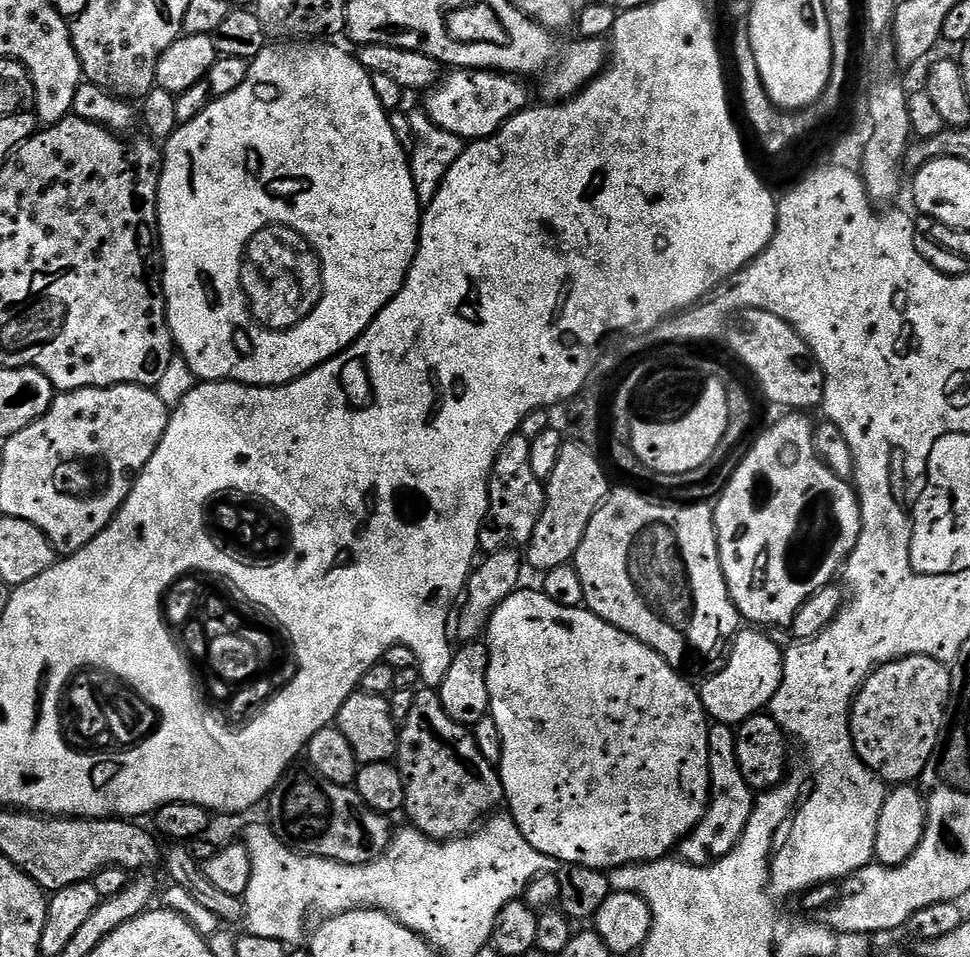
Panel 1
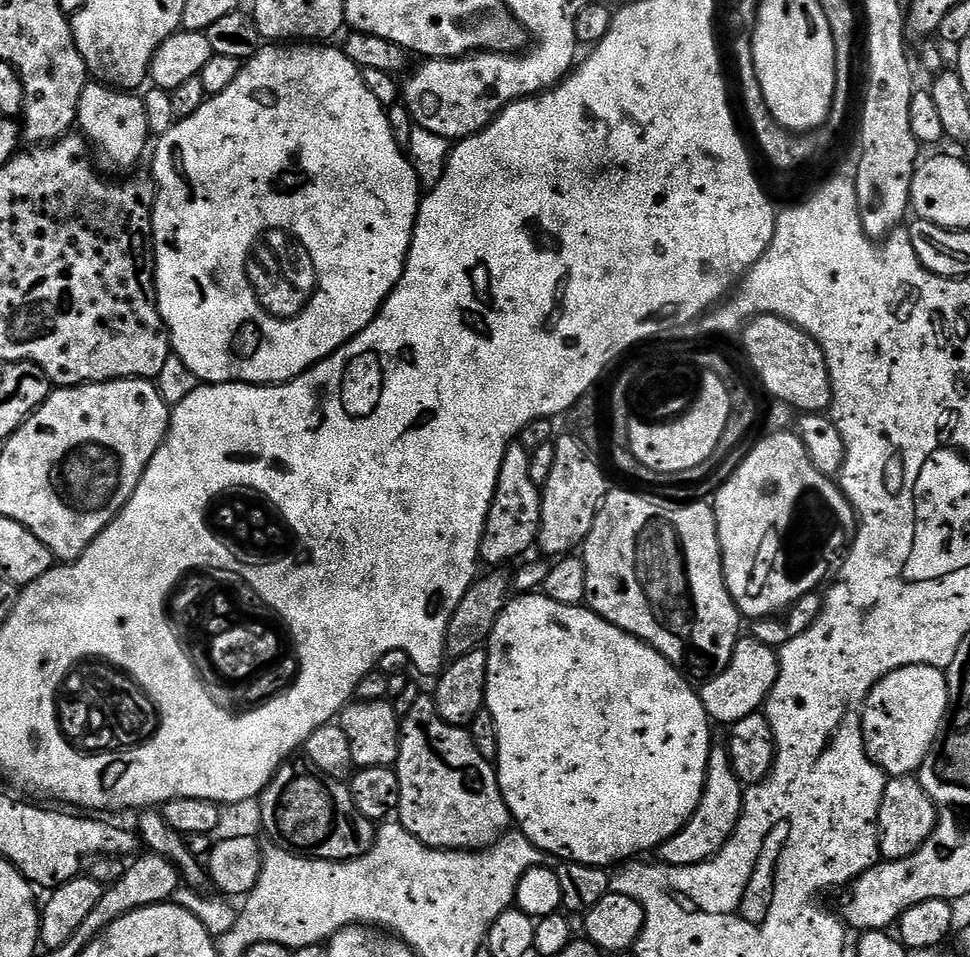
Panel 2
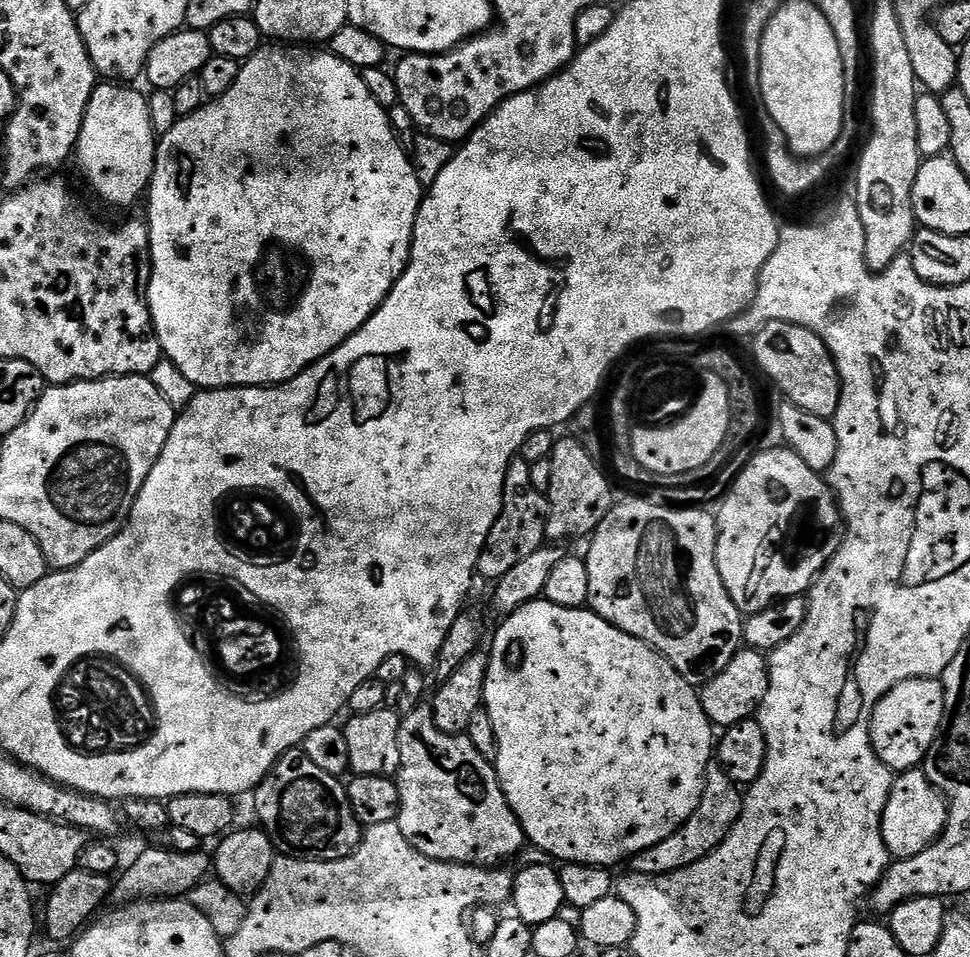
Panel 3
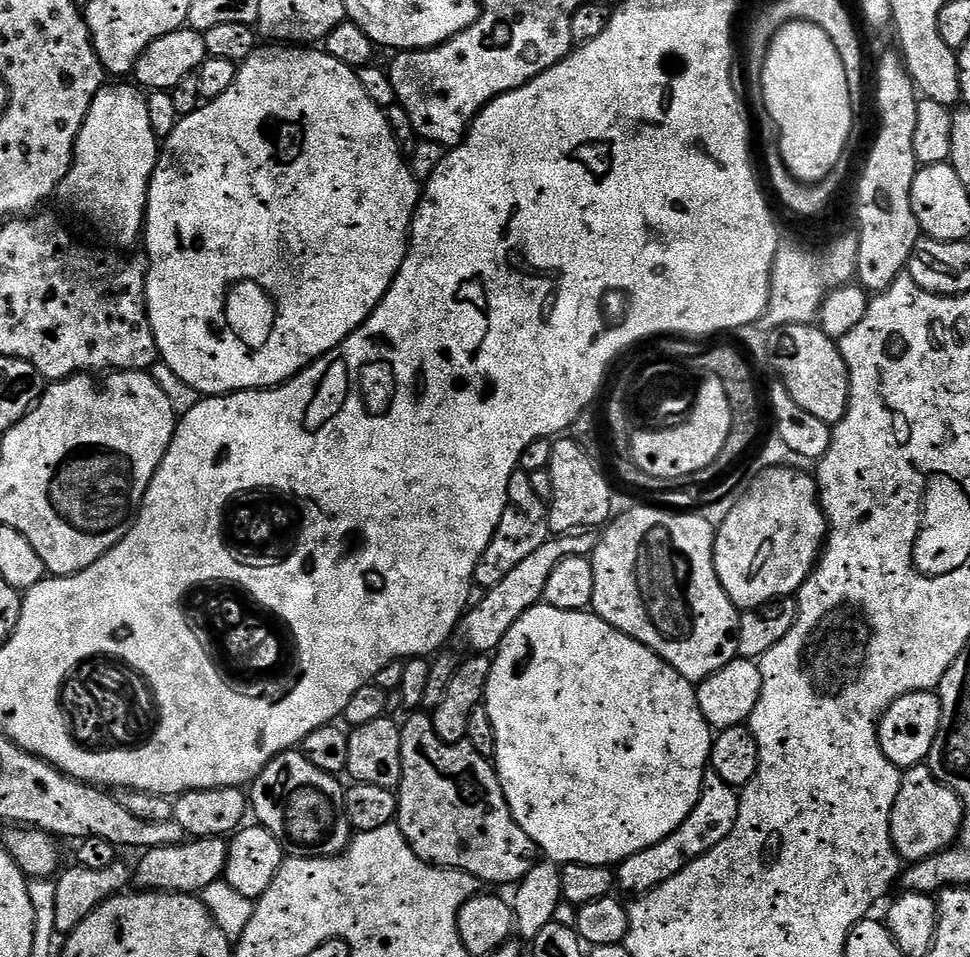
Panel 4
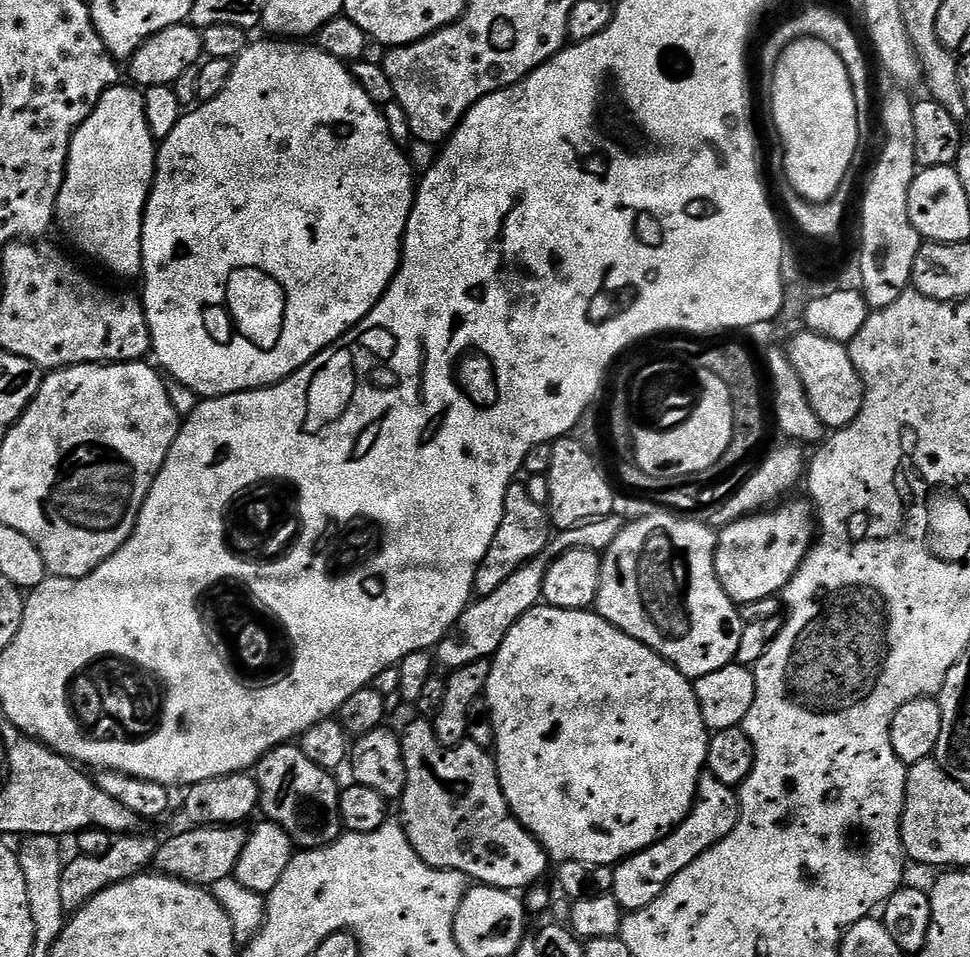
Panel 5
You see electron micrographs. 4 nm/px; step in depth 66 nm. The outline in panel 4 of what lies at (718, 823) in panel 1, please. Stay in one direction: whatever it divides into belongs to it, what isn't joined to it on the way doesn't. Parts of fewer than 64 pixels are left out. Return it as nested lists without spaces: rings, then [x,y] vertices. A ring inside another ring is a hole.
[[[705,772],[700,797],[694,810],[690,810],[686,822],[682,822],[682,826],[674,830],[674,834],[662,838],[662,842],[623,860],[618,866],[619,887],[624,887],[628,892],[636,892],[632,894],[643,894],[652,892],[662,882],[674,878],[674,874],[690,866],[690,862],[702,858],[702,854],[714,850],[714,846],[718,846],[718,842],[722,842],[722,838],[726,838],[730,830],[734,830],[734,822],[738,822],[739,809],[740,792],[722,782],[722,778],[718,778],[716,772]]]

